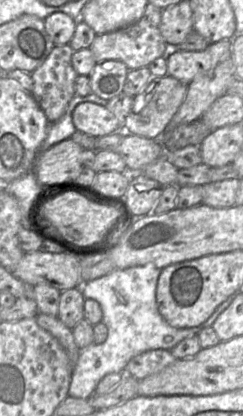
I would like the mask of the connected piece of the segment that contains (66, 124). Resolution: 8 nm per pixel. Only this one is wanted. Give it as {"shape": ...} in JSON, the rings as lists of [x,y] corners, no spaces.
{"shape":[[[93,92],[86,96],[75,94],[69,101],[64,114],[57,121],[50,123],[48,134],[39,149],[46,151],[54,144],[71,138],[77,130],[73,123],[73,111],[82,102],[94,102],[106,106],[108,100],[103,99]]]}

